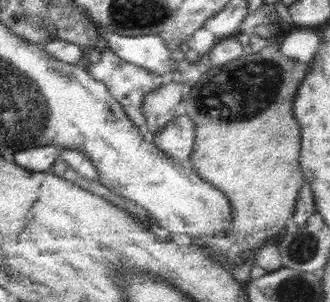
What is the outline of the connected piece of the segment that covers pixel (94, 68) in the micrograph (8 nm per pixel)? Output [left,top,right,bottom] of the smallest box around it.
[83,47,167,136]

